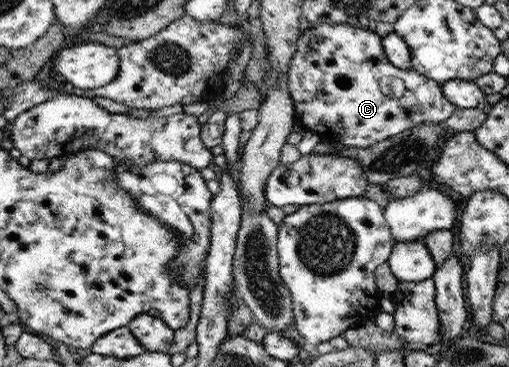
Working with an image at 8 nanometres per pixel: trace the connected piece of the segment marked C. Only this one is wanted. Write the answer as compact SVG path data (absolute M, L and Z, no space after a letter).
M320 24L302 31L298 50L290 62L289 92L294 99L297 126L318 136L321 141L338 143L344 147L368 148L400 135L420 124L443 122L450 119L458 105L444 96L442 84L415 69L404 69L388 60L383 49L383 38L373 27L353 24Z

